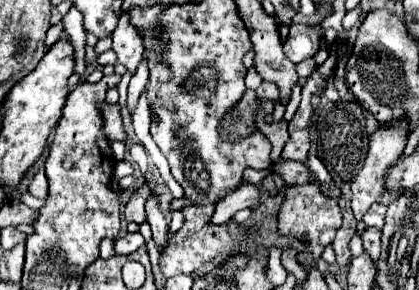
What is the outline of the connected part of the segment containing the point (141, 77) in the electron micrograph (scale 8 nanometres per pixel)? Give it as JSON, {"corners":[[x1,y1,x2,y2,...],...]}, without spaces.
{"corners":[[142,58,142,62,140,62,140,66,138,66,138,70,132,76,130,86,128,86,128,110,134,110,134,106,138,102,138,96,140,96,144,84,148,80,148,74,150,74,148,72,148,62,146,62,146,58]]}

